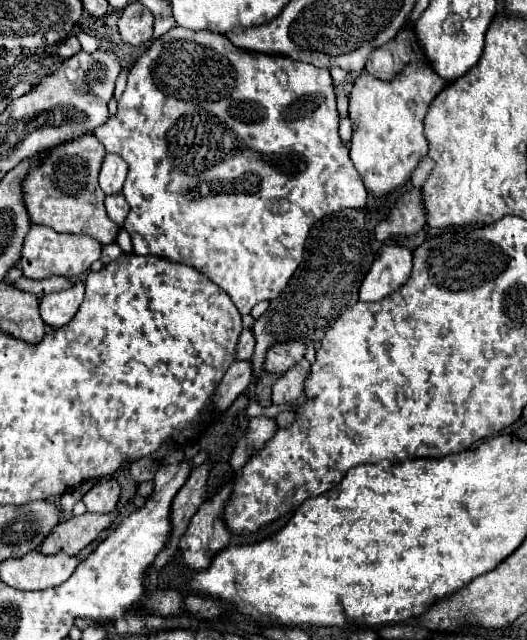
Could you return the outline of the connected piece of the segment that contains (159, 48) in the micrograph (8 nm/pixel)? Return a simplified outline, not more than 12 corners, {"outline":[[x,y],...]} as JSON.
{"outline":[[174,27],[94,135],[246,315],[368,193],[328,69]]}

